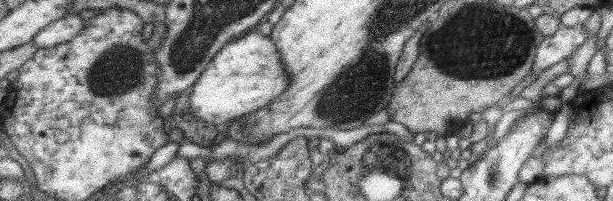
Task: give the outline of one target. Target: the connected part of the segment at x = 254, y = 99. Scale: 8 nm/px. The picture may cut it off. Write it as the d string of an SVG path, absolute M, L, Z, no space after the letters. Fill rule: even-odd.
M256 29L231 41L211 60L202 77L192 86L189 111L214 127L228 125L237 117L252 114L275 102L287 86L291 86L291 77L281 61L281 54L271 34L263 36Z

